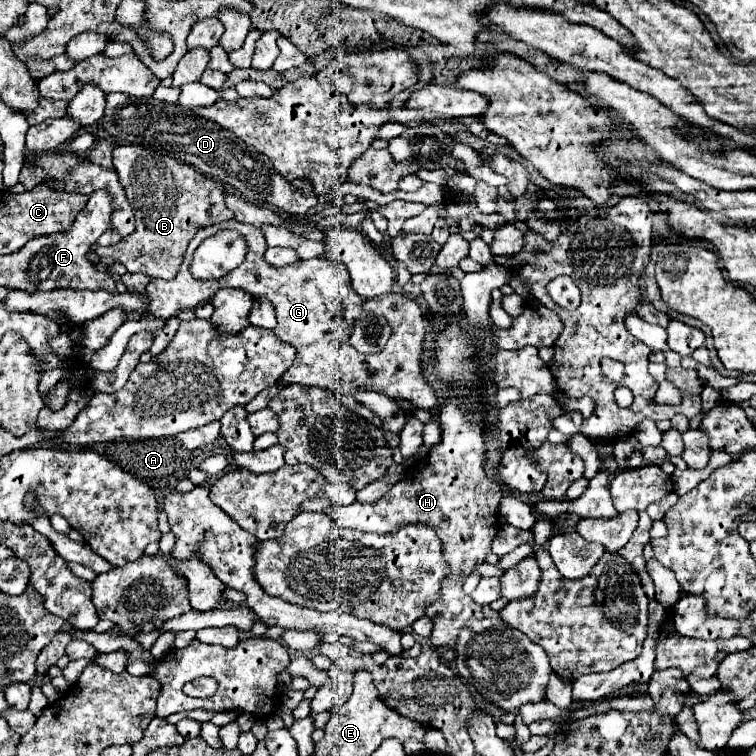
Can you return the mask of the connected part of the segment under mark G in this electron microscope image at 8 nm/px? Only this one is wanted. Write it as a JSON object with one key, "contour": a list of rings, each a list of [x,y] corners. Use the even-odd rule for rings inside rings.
{"contour":[[[227,220],[221,224],[207,226],[197,232],[197,236],[191,240],[185,260],[181,264],[179,274],[173,280],[161,280],[153,278],[147,286],[147,298],[149,306],[147,310],[163,320],[169,320],[181,310],[197,308],[199,304],[205,304],[215,290],[219,288],[241,288],[249,292],[251,296],[265,296],[273,302],[277,310],[277,326],[275,334],[291,344],[297,350],[297,356],[291,364],[291,368],[281,376],[281,384],[303,384],[303,386],[321,386],[329,388],[335,394],[351,394],[357,390],[375,390],[389,398],[407,400],[415,404],[417,408],[439,408],[441,398],[435,396],[433,388],[423,378],[423,366],[421,366],[421,354],[423,354],[423,338],[425,338],[425,320],[421,314],[421,308],[415,300],[411,300],[405,294],[391,292],[391,296],[379,296],[369,300],[363,300],[353,288],[347,270],[331,260],[325,258],[311,258],[311,260],[299,260],[291,266],[285,266],[281,270],[271,268],[263,254],[265,254],[265,236],[259,228],[251,224],[243,224],[237,220]],[[219,230],[237,230],[245,236],[249,250],[241,266],[235,268],[235,272],[229,272],[221,280],[207,280],[201,282],[193,278],[189,266],[193,260],[195,250],[199,248],[203,238],[209,238],[217,234]],[[361,314],[373,314],[385,316],[389,326],[393,328],[393,334],[387,342],[387,346],[379,354],[361,354],[349,344],[349,334],[353,328],[353,320]]]}

